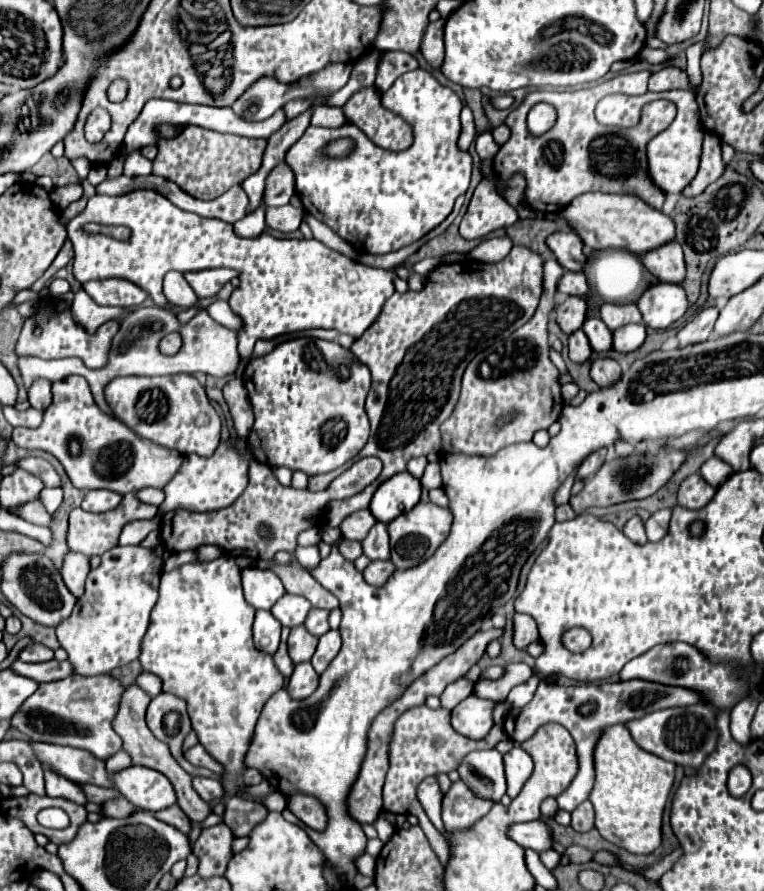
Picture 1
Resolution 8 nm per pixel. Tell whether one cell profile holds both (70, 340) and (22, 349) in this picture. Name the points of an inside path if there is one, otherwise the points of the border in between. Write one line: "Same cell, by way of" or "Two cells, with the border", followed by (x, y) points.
Same cell, by way of (64, 335)

